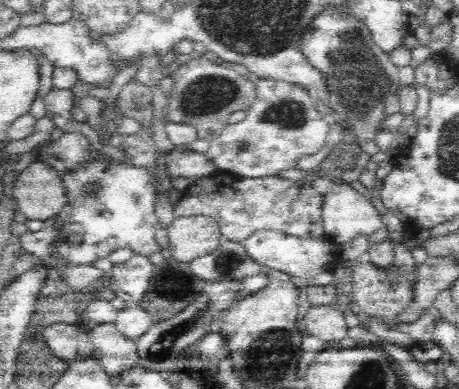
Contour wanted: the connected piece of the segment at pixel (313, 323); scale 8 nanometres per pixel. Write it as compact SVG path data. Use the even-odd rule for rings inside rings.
M322 305L310 308L306 316L306 326L310 328L313 336L316 334L326 334L330 338L340 338L342 334L346 336L346 319L343 314L331 305Z

